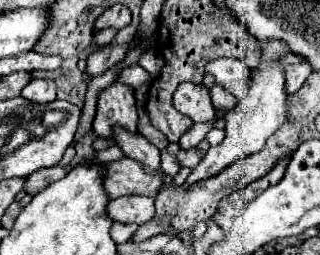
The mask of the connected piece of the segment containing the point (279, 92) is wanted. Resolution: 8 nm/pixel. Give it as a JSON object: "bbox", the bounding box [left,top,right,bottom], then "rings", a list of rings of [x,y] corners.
{"bbox":[186,40,290,184],"rings":[[[280,40],[262,42],[260,66],[258,66],[258,72],[252,74],[252,86],[250,86],[248,96],[232,112],[226,114],[226,138],[224,138],[224,142],[220,142],[218,146],[210,146],[204,160],[188,176],[188,180],[186,180],[188,184],[204,180],[212,174],[218,174],[220,170],[224,170],[224,166],[228,166],[228,164],[232,164],[248,154],[258,152],[264,146],[266,138],[272,136],[274,130],[286,122],[288,96],[286,96],[286,86],[284,86],[284,64],[278,60],[286,54],[290,54],[286,42],[280,42]]]}

